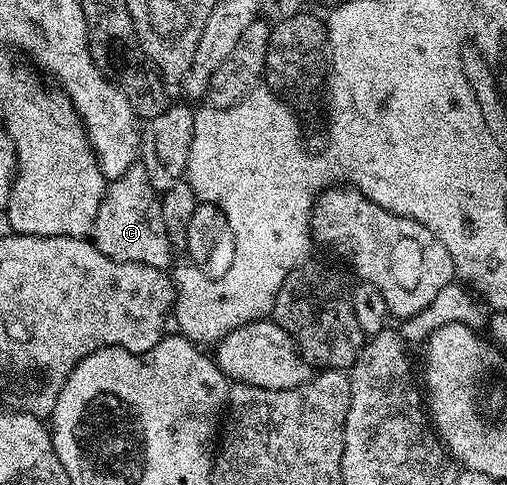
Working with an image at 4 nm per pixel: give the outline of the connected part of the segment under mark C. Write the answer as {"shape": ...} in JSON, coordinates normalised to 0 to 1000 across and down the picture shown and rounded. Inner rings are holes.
{"shape":[[[284,338],[254,342],[239,365],[219,367],[211,375],[178,482],[181,503],[201,518],[201,526],[223,530],[227,538],[280,542],[323,555],[331,528],[341,528],[343,515],[327,485],[327,460],[320,460],[316,412],[318,400],[296,377]]]}

